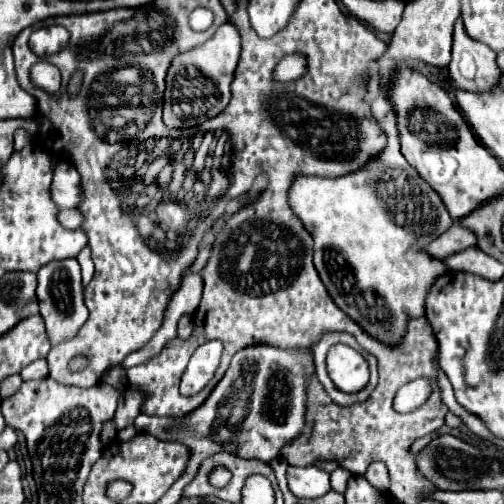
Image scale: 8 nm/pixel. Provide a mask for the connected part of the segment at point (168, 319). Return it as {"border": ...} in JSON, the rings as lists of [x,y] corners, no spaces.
{"border":[[[186,274],[184,280],[182,280],[182,286],[180,286],[180,292],[174,294],[172,302],[168,304],[168,310],[166,310],[166,316],[164,316],[164,322],[162,322],[162,328],[156,332],[154,336],[154,344],[148,344],[146,348],[142,348],[140,352],[134,352],[130,354],[122,366],[124,368],[132,368],[132,366],[138,366],[142,364],[144,360],[150,360],[154,358],[158,352],[164,350],[164,344],[174,340],[176,338],[176,324],[178,320],[184,316],[184,314],[194,314],[198,304],[200,304],[200,298],[202,298],[202,288],[200,288],[200,274]]]}

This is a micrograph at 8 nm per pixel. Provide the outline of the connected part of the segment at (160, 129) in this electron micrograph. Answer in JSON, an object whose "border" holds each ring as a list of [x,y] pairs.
{"border":[[[157,100],[154,104],[154,114],[147,126],[139,133],[139,140],[147,140],[149,138],[161,139],[170,134],[170,130],[165,126],[162,120],[162,101]]]}

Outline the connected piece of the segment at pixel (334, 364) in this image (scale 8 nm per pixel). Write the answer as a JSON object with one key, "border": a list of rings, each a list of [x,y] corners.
{"border":[[[336,344],[328,352],[328,374],[344,392],[358,392],[368,384],[368,364],[350,346]]]}

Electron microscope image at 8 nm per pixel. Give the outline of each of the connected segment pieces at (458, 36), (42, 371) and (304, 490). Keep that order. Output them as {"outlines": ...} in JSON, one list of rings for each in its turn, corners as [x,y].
{"outlines":[[[[462,20],[454,28],[452,62],[448,64],[448,78],[456,90],[488,92],[500,86],[502,70],[496,64],[496,52],[488,46],[472,40],[462,26]]],[[[45,358],[38,359],[20,372],[22,380],[40,380],[48,376],[48,364]]],[[[288,466],[288,486],[298,498],[320,498],[330,490],[330,474],[316,466]]]]}

